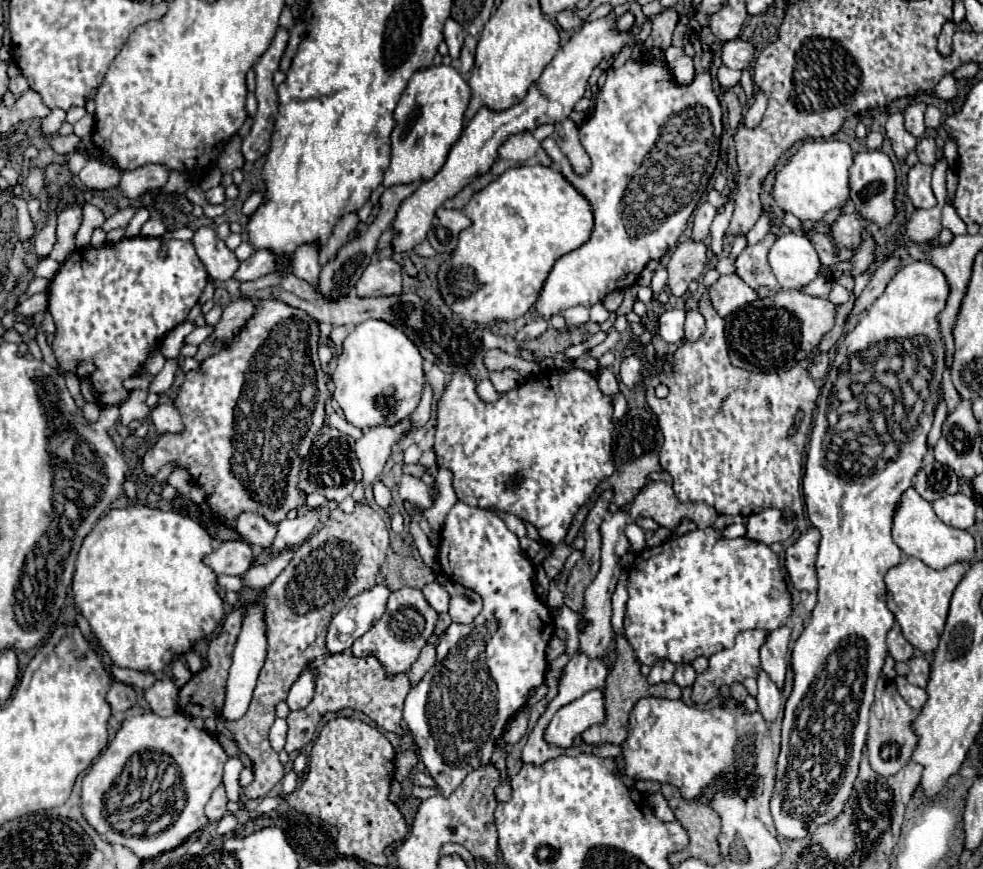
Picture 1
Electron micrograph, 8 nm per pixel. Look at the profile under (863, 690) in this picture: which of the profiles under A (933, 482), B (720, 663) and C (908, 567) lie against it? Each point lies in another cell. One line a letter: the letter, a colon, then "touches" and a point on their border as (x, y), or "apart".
A: touches (915, 476)
B: apart
C: touches (885, 589)

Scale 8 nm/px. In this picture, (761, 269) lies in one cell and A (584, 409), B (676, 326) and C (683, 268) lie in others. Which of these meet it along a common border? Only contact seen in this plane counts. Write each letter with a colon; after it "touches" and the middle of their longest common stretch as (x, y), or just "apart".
A: apart
B: apart
C: apart

